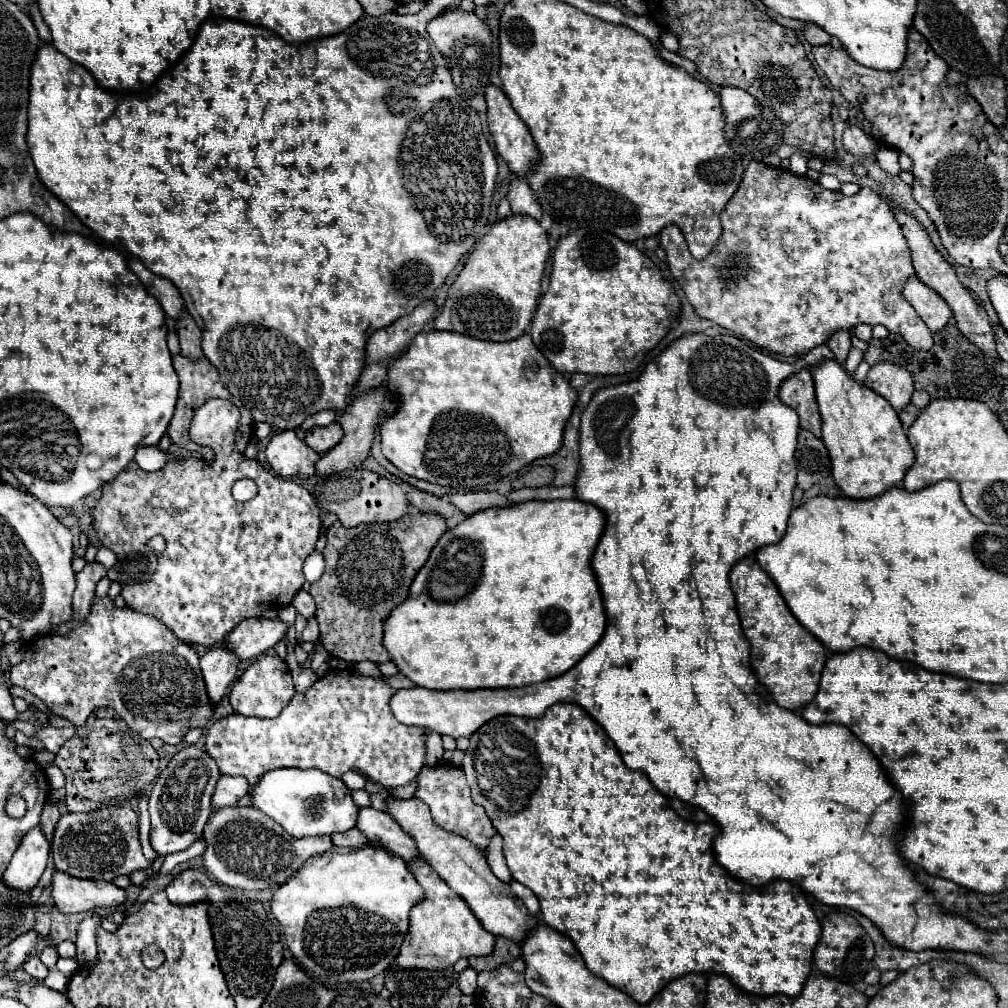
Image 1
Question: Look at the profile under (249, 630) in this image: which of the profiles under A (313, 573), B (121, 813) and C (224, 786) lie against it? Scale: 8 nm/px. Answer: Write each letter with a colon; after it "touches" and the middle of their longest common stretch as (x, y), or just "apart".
A: apart
B: apart
C: apart

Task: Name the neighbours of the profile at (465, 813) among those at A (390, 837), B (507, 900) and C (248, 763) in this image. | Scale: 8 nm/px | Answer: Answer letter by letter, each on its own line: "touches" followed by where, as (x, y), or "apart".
A: apart
B: touches (444, 828)
C: touches (419, 771)

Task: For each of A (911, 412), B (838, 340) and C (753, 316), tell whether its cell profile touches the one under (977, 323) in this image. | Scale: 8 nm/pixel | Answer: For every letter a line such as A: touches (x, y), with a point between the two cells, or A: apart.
A: apart
B: apart
C: touches (905, 239)

